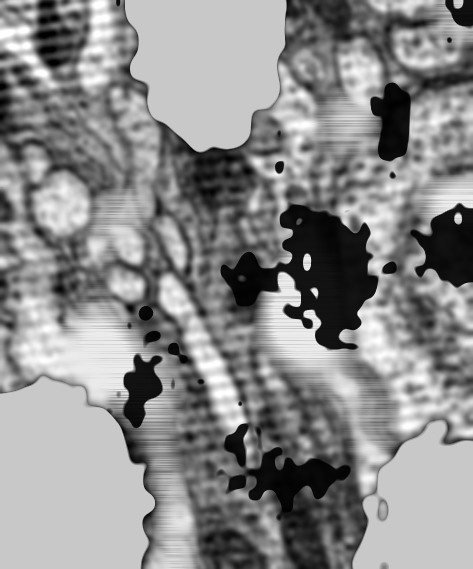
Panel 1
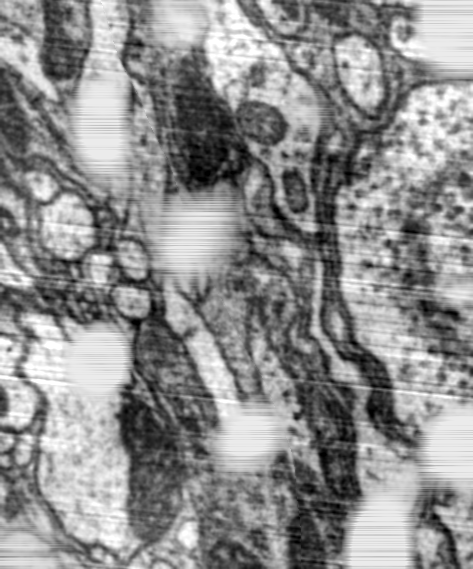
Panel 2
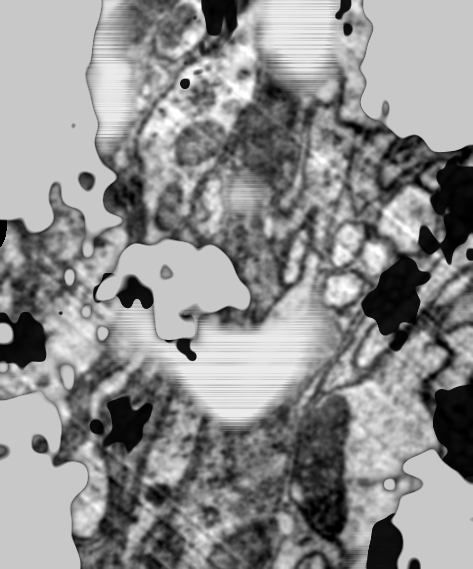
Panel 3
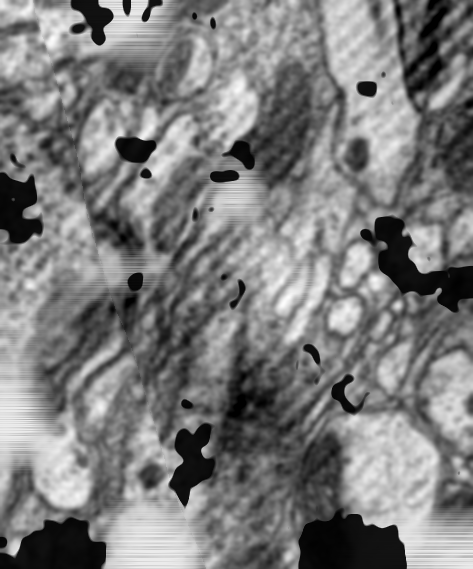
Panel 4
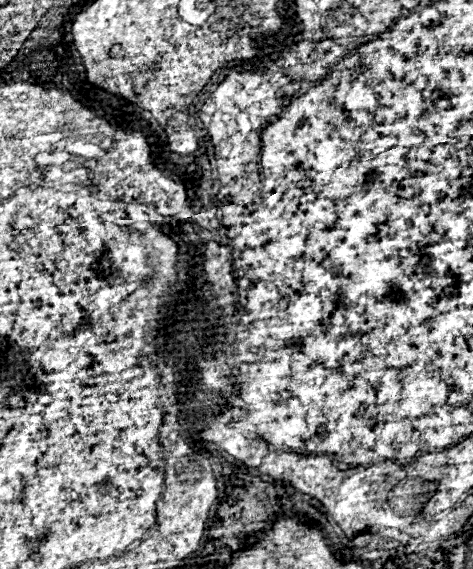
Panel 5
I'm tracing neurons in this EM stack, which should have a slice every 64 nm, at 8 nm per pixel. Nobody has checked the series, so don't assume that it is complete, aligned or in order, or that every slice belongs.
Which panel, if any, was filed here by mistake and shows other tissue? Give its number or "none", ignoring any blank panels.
5

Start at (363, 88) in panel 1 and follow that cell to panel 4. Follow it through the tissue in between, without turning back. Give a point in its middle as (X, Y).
(100, 141)

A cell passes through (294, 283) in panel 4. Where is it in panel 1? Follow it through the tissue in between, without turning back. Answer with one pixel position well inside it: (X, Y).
(170, 233)

